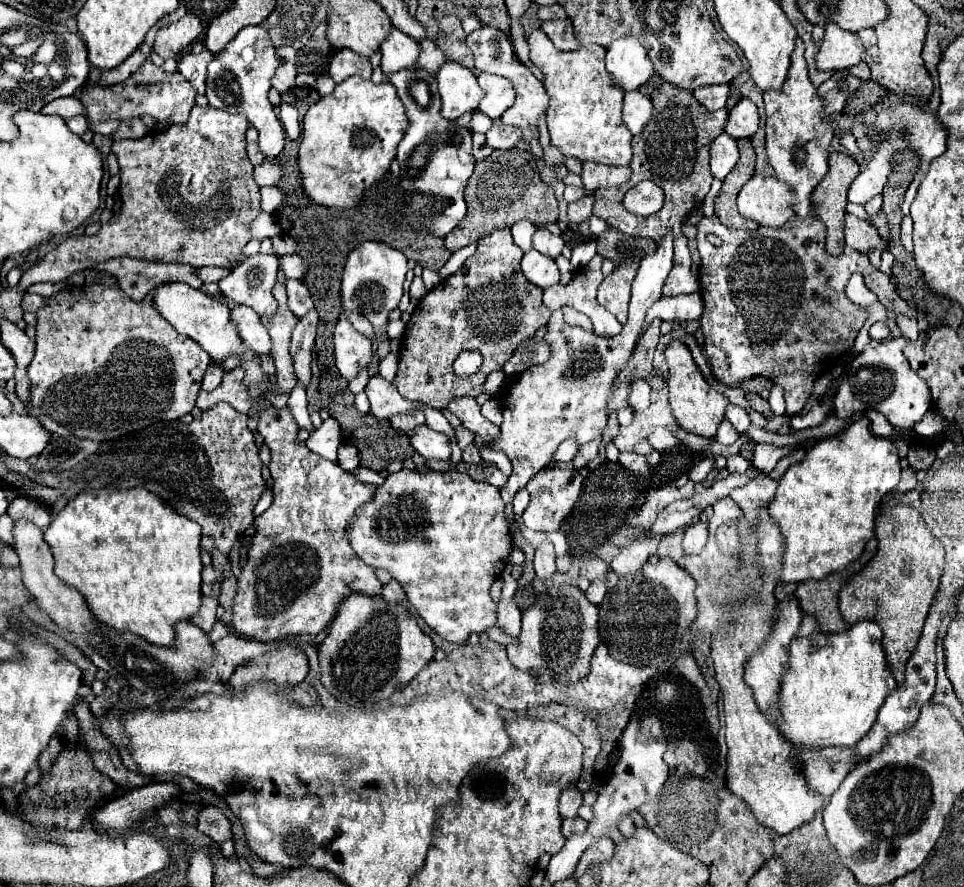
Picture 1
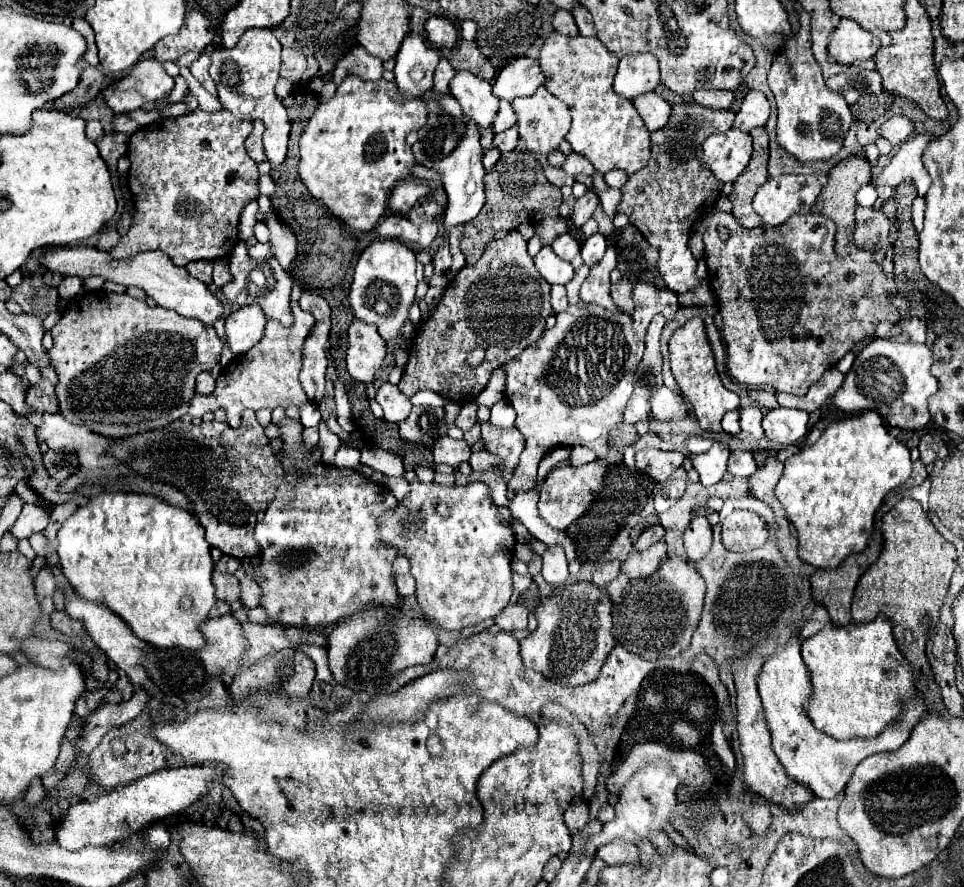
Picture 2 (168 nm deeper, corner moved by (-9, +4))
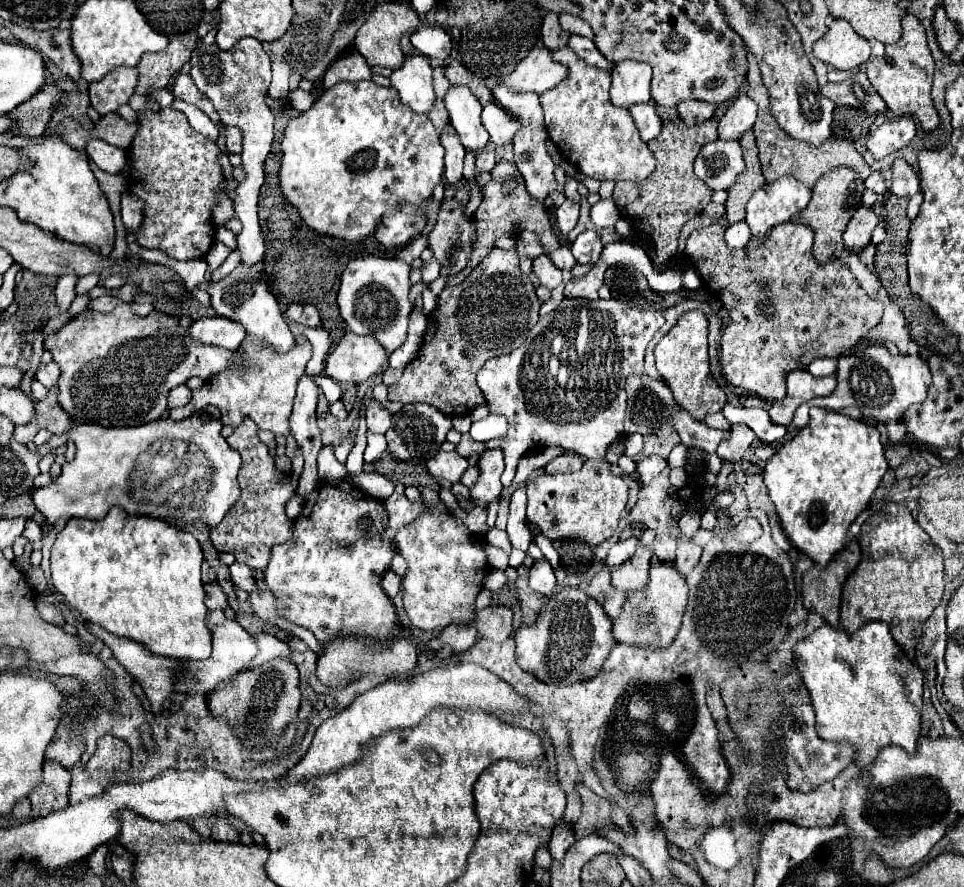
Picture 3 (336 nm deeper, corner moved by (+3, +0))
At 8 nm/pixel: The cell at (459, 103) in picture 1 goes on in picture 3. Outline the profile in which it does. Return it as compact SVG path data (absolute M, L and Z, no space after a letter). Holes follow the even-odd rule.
M450 86L448 94L444 96L444 104L462 146L474 154L482 152L488 146L490 136L480 120L482 104L478 98L466 86Z

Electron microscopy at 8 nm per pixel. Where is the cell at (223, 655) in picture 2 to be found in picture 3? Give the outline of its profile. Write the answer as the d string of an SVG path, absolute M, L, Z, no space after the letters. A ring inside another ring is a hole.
M224 620L222 624L214 626L212 656L204 660L204 694L246 670L254 656L254 638L236 620Z

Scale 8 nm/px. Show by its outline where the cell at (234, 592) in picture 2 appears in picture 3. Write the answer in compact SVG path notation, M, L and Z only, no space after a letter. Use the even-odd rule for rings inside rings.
M216 582L204 584L204 590L206 590L206 606L208 606L208 610L216 610L216 608L224 610L228 606L228 598L226 598L226 594L222 592L222 588Z

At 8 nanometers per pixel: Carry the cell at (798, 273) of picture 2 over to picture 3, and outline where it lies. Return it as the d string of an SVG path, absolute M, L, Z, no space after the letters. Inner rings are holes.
M784 222L784 224L776 226L776 228L772 228L766 238L758 240L758 244L752 244L752 246L746 246L746 248L738 248L738 250L734 250L734 248L730 248L730 246L726 244L724 232L726 232L726 226L722 226L722 224L712 224L712 226L706 226L706 228L700 228L700 230L692 232L690 238L688 238L688 242L686 242L686 254L690 256L690 260L692 260L692 264L694 264L696 272L698 272L698 276L702 278L702 288L708 290L710 294L716 294L716 296L722 300L724 308L728 308L728 312L730 312L730 322L728 322L728 326L724 328L722 340L720 340L720 364L722 364L722 374L724 374L724 378L726 378L732 386L744 388L744 390L748 390L748 392L752 392L752 394L758 394L758 396L766 398L766 400L780 400L780 398L784 398L784 394L786 394L786 376L788 376L792 370L806 370L814 358L834 358L834 356L838 358L838 356L846 354L848 350L852 350L852 348L882 320L882 306L880 306L880 302L872 300L872 298L860 288L858 280L850 274L848 266L844 266L844 258L848 256L848 252L844 252L844 256L840 256L840 260L834 260L834 262L824 264L824 266L820 266L820 264L814 260L814 256L812 256L814 230L812 230L810 226L798 224L798 222Z

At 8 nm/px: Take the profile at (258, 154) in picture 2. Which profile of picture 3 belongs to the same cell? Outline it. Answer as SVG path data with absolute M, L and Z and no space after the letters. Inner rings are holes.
M226 128L226 150L230 154L240 154L242 150L242 130L240 128Z

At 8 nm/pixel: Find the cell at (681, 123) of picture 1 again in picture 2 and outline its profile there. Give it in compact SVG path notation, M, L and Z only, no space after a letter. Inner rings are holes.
M684 102L672 106L668 124L650 136L652 158L646 168L638 170L622 186L620 214L630 218L646 240L658 248L658 272L666 286L676 292L688 292L700 284L696 276L696 260L690 252L690 230L698 218L710 214L722 192L722 182L702 166L702 142L718 132L732 128L732 110L708 110L696 102Z

